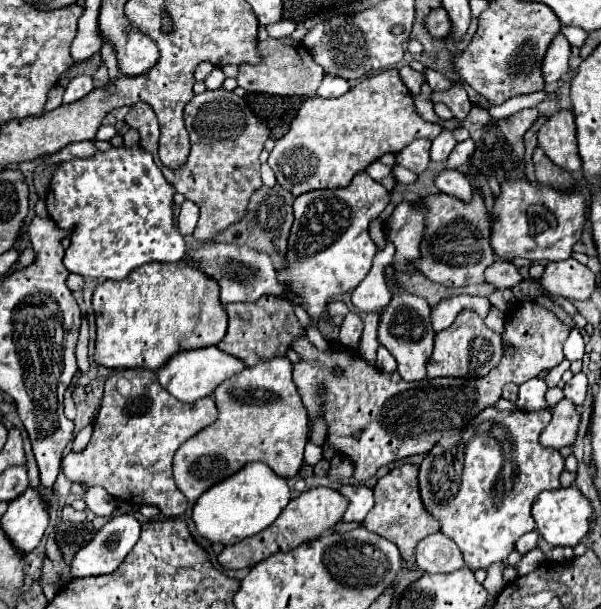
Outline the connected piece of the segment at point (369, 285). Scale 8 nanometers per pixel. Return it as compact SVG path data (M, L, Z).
M386 244L384 250L380 250L374 256L374 264L372 264L372 272L364 278L362 284L358 284L358 288L352 292L352 304L360 310L360 312L370 312L370 310L384 310L384 306L390 302L390 290L386 286L384 280L384 266L392 262L394 256L394 246Z

